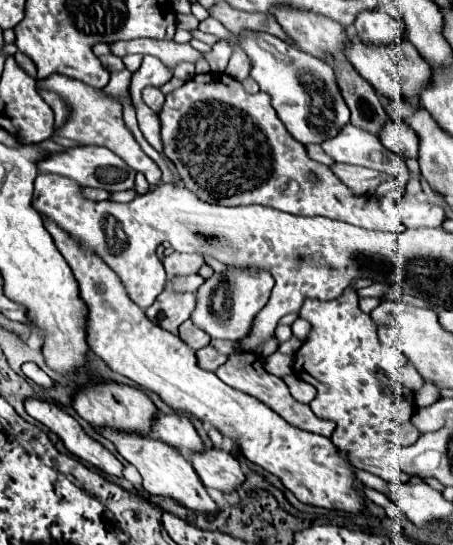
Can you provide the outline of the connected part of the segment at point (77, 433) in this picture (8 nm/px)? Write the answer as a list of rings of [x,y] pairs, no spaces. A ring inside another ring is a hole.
[[[29,398],[25,402],[25,410],[35,420],[45,424],[51,432],[55,432],[73,456],[95,466],[97,470],[109,476],[117,478],[123,476],[123,464],[117,460],[117,456],[113,456],[103,444],[87,436],[87,432],[79,426],[79,422],[73,416],[69,416],[65,410],[57,408],[57,404],[41,398]]]

